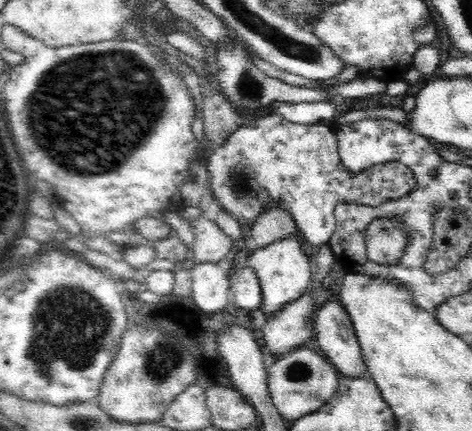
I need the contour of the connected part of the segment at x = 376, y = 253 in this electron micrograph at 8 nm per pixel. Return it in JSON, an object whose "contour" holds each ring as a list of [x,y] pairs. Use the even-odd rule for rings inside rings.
{"contour":[[[374,219],[365,233],[367,258],[376,263],[390,266],[398,263],[405,254],[409,237],[403,229],[403,221],[397,219]]]}

